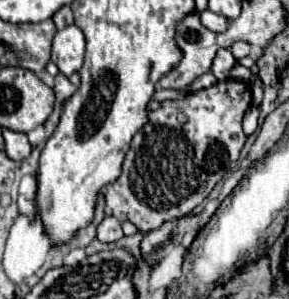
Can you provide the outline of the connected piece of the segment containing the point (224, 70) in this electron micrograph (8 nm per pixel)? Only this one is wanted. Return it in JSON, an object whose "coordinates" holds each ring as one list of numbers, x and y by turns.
{"coordinates":[[220,49,214,63,212,63,212,73,216,75,216,79,226,79,230,75,230,69,234,67,236,59,228,49]]}

